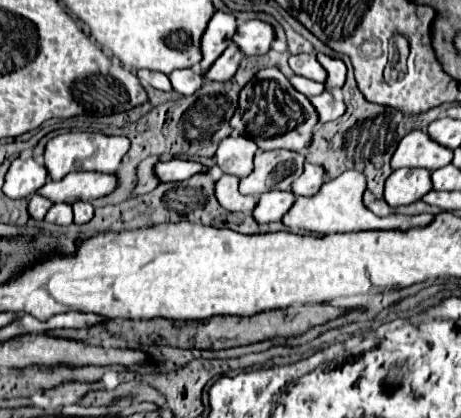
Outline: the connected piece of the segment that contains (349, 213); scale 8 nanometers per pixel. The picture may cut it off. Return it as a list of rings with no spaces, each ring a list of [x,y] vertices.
[[[347,170],[335,180],[325,182],[317,194],[295,198],[293,208],[283,216],[283,224],[293,230],[307,230],[317,234],[331,234],[331,232],[359,232],[359,230],[409,230],[415,226],[426,225],[433,221],[435,215],[420,214],[391,214],[391,216],[375,216],[363,206],[363,192],[365,192],[365,176],[357,170]]]

